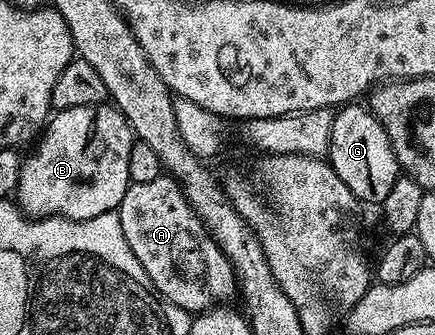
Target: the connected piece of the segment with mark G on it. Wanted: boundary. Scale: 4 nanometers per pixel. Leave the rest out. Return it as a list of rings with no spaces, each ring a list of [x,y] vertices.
[[[344,105],[336,111],[326,158],[338,173],[338,177],[346,181],[350,193],[354,193],[354,197],[364,205],[383,204],[396,176],[401,174],[394,149],[386,137],[386,129],[382,129],[380,122],[364,105]]]

